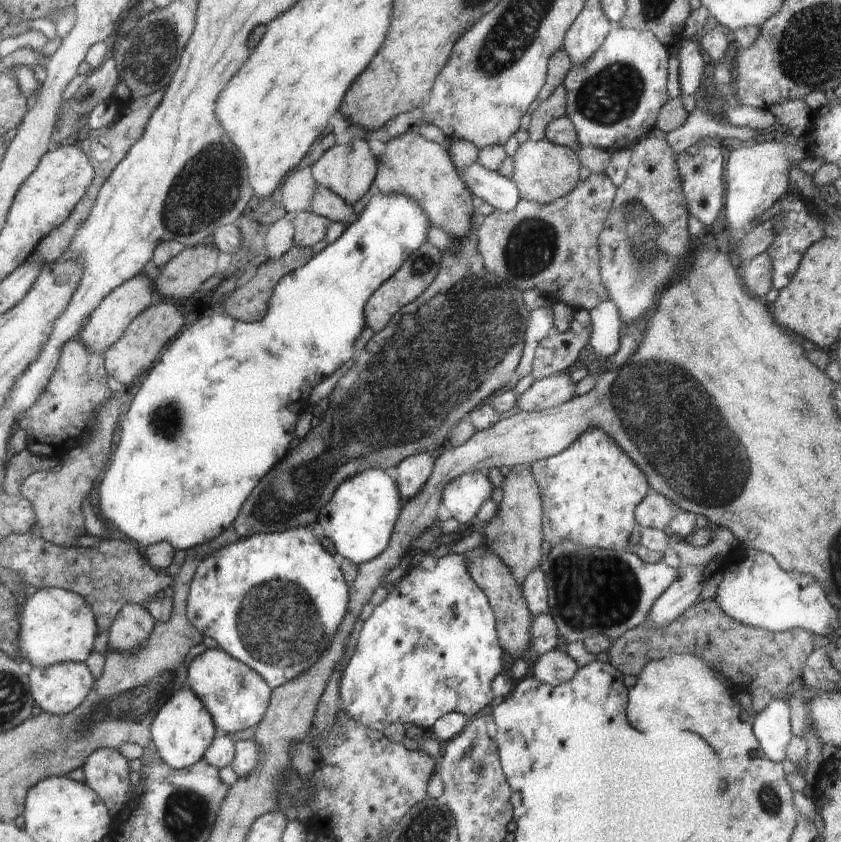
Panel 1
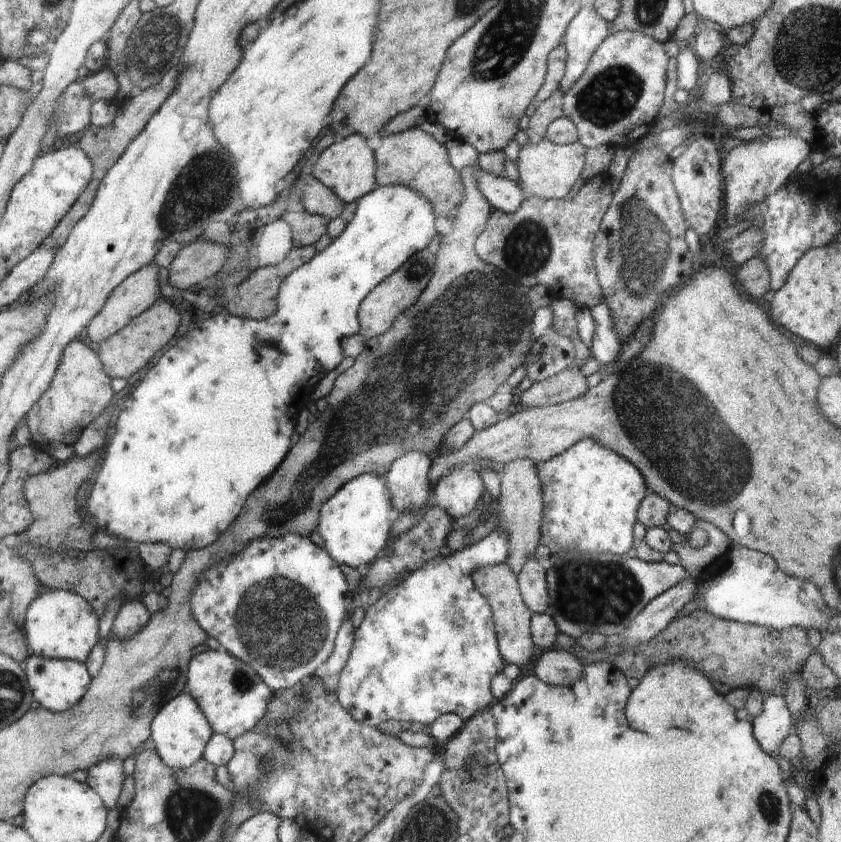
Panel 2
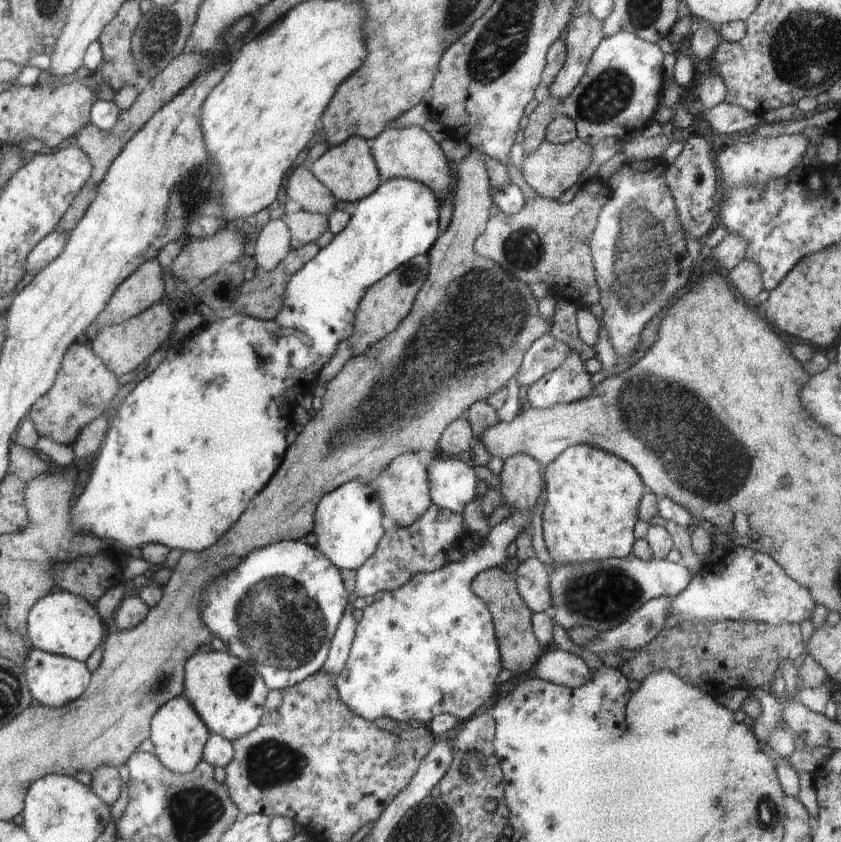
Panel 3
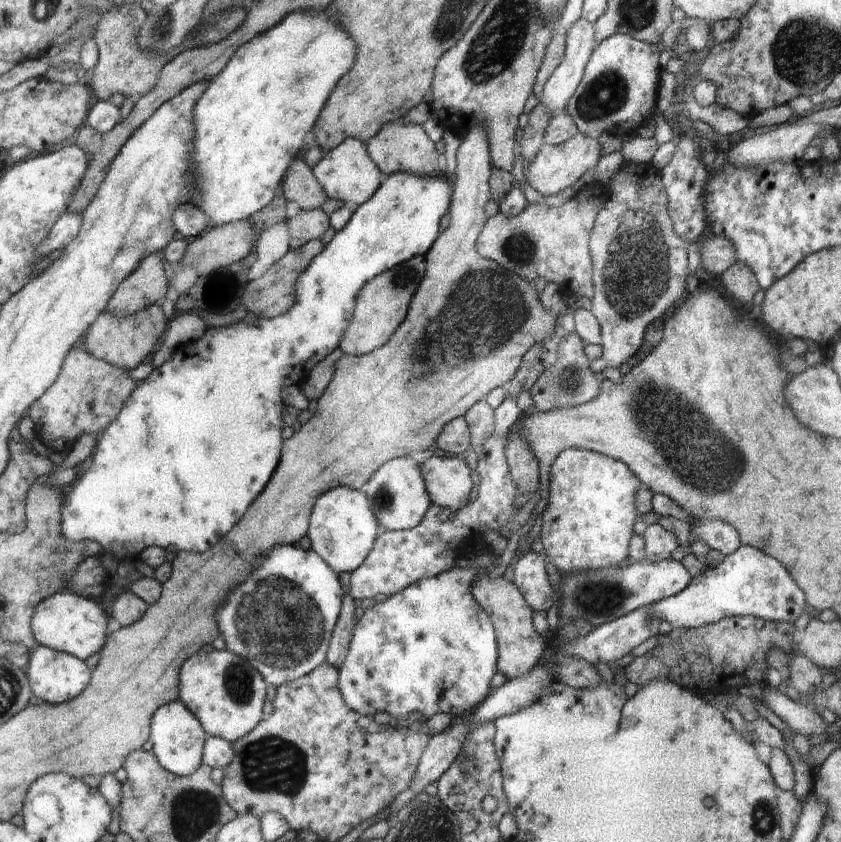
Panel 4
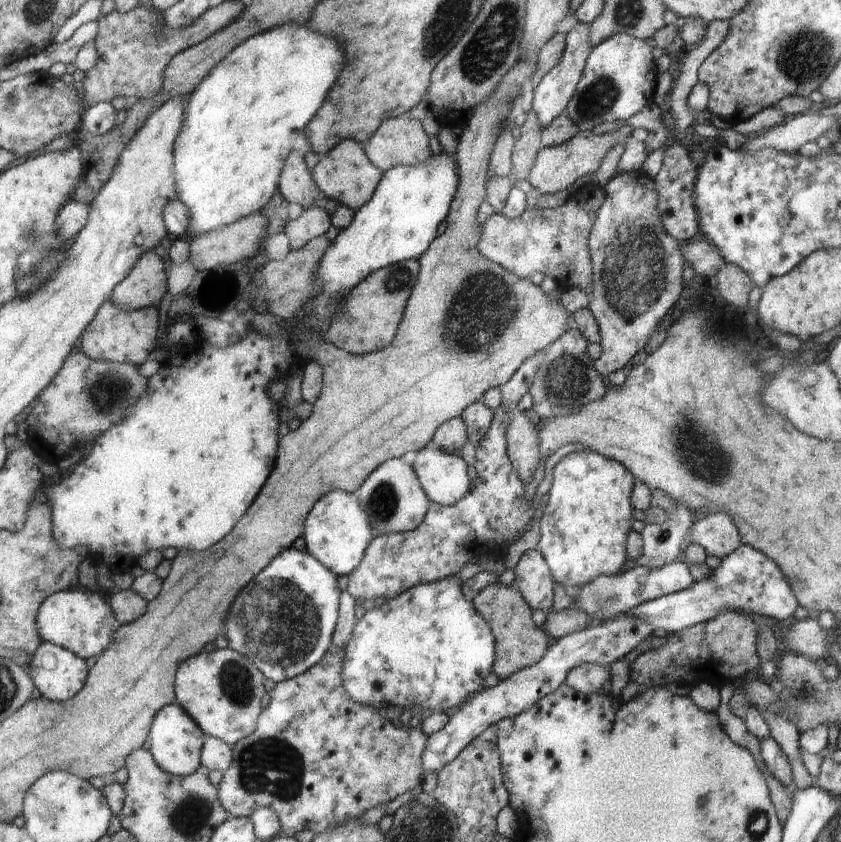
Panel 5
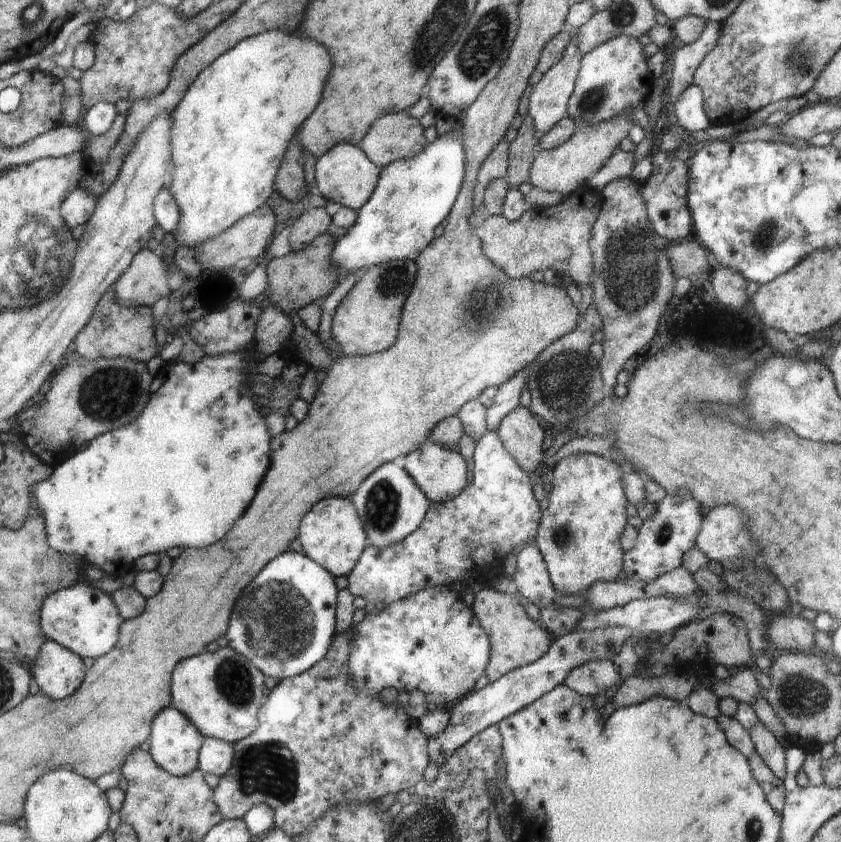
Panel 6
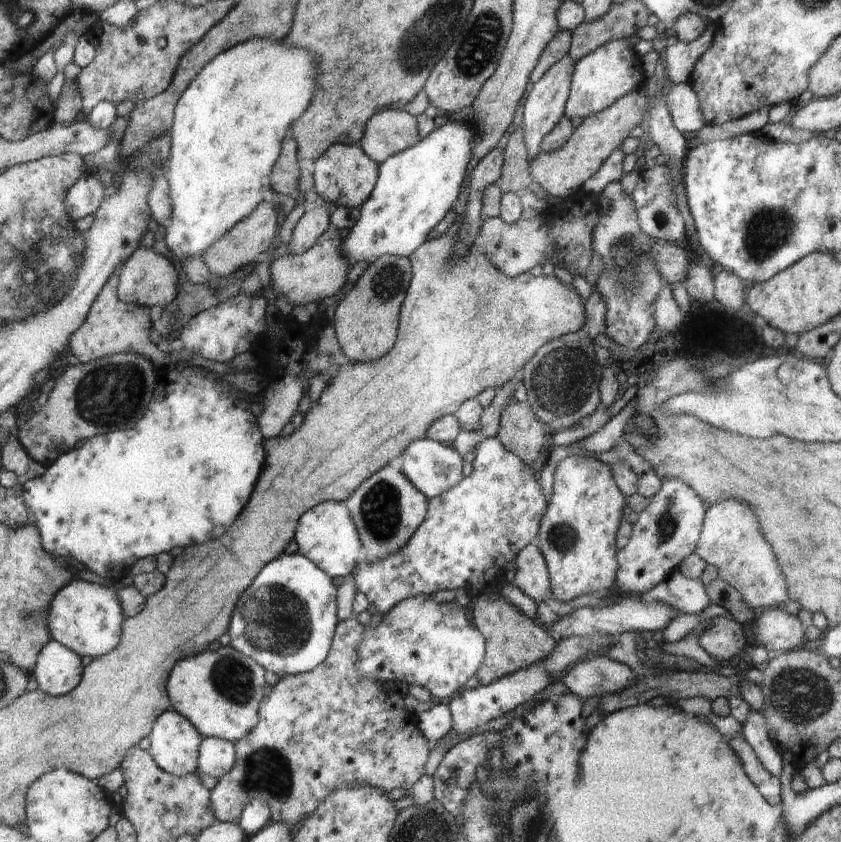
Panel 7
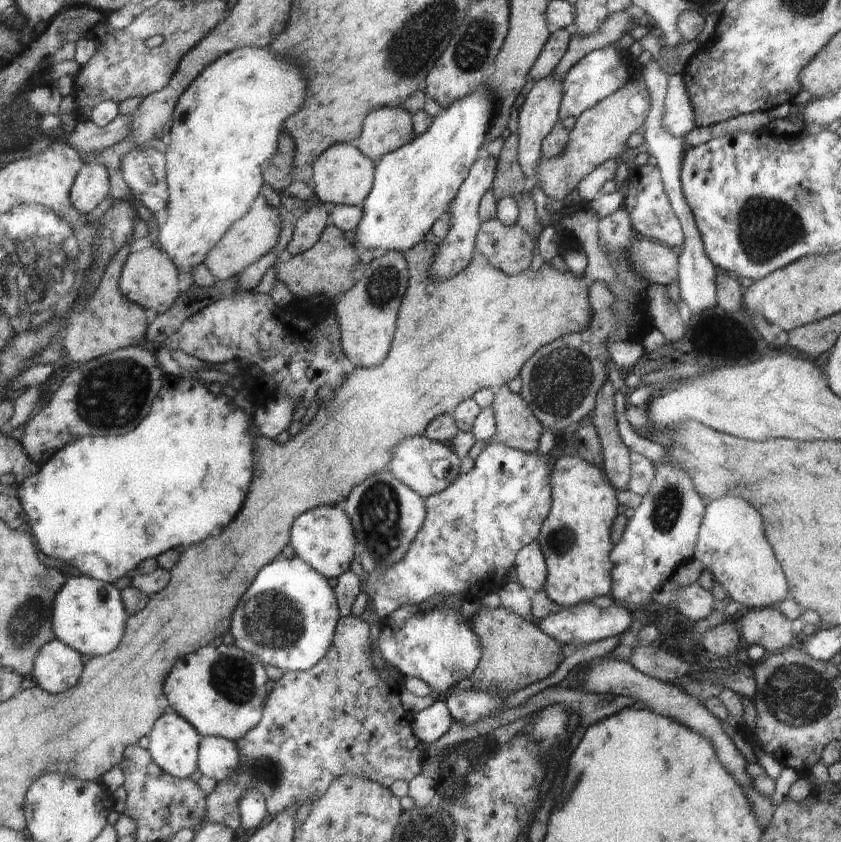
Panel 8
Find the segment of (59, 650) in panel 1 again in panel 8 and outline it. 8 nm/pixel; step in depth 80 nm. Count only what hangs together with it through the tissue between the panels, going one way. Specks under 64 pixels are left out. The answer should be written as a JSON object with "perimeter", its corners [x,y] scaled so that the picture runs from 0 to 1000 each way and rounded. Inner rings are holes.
{"perimeter":[[[100,683],[86,684],[75,701],[65,708],[65,758],[93,774],[109,777],[111,780],[133,774],[141,767],[147,755],[150,732],[155,732],[151,724],[147,724],[149,717],[145,717],[145,711],[143,703],[133,696],[133,692]]]}

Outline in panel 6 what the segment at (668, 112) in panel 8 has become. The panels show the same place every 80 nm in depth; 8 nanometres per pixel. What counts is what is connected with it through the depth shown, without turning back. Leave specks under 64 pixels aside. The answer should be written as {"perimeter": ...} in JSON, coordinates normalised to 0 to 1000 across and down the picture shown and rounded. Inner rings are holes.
{"perimeter":[[[823,100],[813,106],[801,122],[801,133],[817,159],[841,156],[847,148],[837,131],[836,109],[830,101]]]}

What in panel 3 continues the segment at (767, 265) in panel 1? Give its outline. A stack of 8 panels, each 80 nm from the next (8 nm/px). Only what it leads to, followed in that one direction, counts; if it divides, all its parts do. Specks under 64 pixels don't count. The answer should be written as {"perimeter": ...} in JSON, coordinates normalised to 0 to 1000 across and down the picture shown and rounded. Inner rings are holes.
{"perimeter":[[[883,308],[868,321],[864,329],[868,340],[882,352],[882,356],[899,356],[904,347],[908,346],[904,318],[894,309]]]}

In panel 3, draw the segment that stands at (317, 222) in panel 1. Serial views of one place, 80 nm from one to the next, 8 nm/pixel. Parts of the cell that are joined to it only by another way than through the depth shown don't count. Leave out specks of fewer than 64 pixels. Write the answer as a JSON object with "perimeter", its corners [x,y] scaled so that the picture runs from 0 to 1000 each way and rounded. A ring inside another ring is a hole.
{"perimeter":[[[360,248],[352,254],[338,255],[335,261],[346,278],[348,296],[377,287],[380,280],[391,273],[390,257],[369,253]]]}

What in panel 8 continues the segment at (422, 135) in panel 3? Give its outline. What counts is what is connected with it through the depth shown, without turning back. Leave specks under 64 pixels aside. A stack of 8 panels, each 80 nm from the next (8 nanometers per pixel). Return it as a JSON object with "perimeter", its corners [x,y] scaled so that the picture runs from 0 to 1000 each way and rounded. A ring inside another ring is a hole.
{"perimeter":[[[452,127],[433,141],[421,172],[447,195],[457,184],[495,164],[489,135],[476,127]]]}

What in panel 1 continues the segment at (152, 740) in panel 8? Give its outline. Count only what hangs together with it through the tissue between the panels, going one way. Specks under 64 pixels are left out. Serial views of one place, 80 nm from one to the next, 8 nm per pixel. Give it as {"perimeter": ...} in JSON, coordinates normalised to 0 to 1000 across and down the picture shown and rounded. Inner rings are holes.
{"perimeter":[[[220,815],[216,821],[209,823],[203,831],[200,831],[200,835],[194,837],[193,843],[184,852],[184,859],[181,860],[180,866],[184,890],[191,903],[205,913],[232,910],[254,881],[254,872],[257,872],[254,860],[241,834],[226,817]]]}

